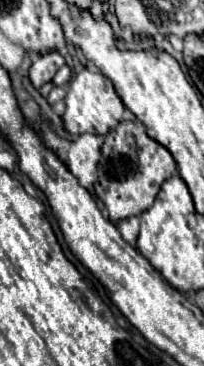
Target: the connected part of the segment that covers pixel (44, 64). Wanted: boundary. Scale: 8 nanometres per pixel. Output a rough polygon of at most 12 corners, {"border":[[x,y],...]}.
{"border":[[51,50],[33,60],[29,70],[35,88],[49,82],[63,66],[63,56]]}

